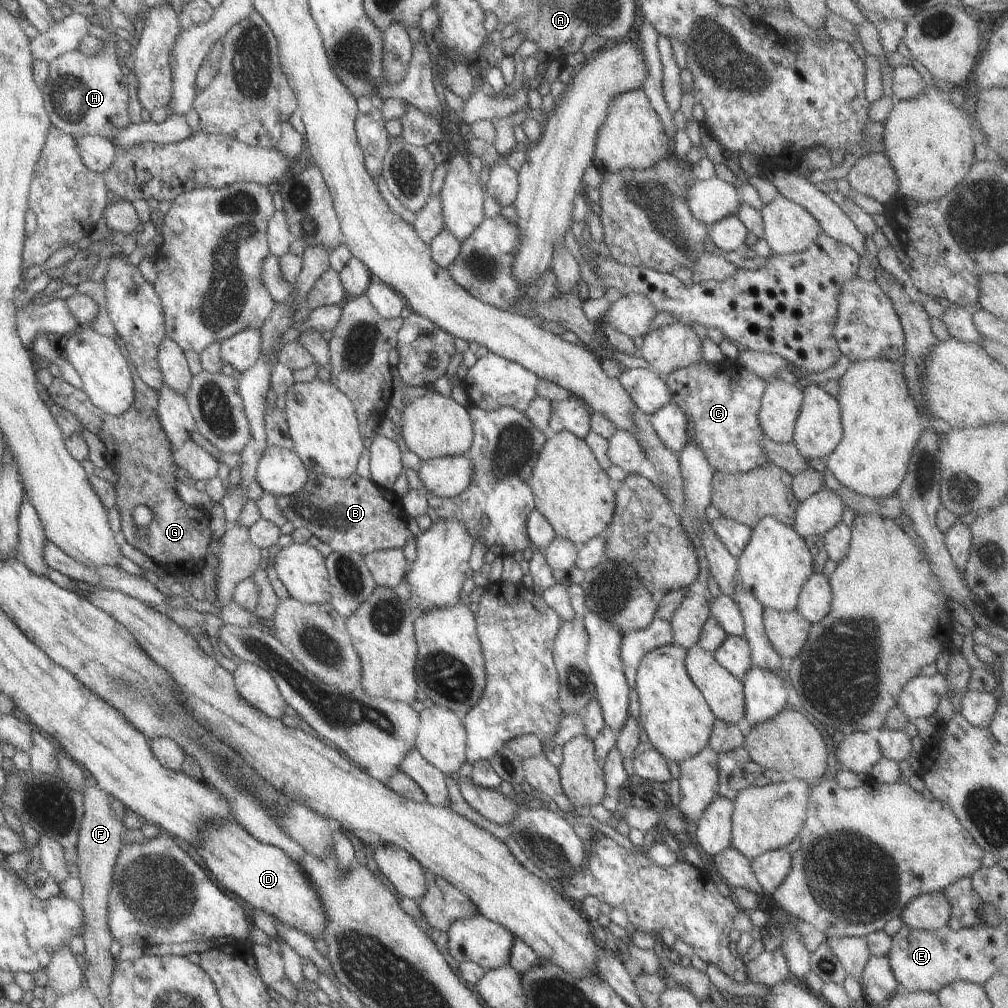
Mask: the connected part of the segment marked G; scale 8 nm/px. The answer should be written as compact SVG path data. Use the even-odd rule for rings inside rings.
M115 335L115 345L127 362L127 367L133 376L134 399L127 410L118 415L106 415L91 404L87 395L80 389L69 385L60 376L54 376L46 390L48 397L57 406L63 407L80 422L82 428L95 434L95 438L103 438L107 442L107 462L113 460L118 478L114 482L116 494L116 510L120 514L120 540L131 544L150 558L161 568L176 564L183 572L193 573L195 566L203 564L207 547L211 542L211 531L208 525L208 511L187 505L179 499L175 490L178 481L178 469L172 461L170 442L161 430L157 415L156 404L158 393L151 387L145 386L137 376L123 340ZM143 504L152 511L149 524L141 529L141 537L135 537L135 529L131 513L135 506Z

